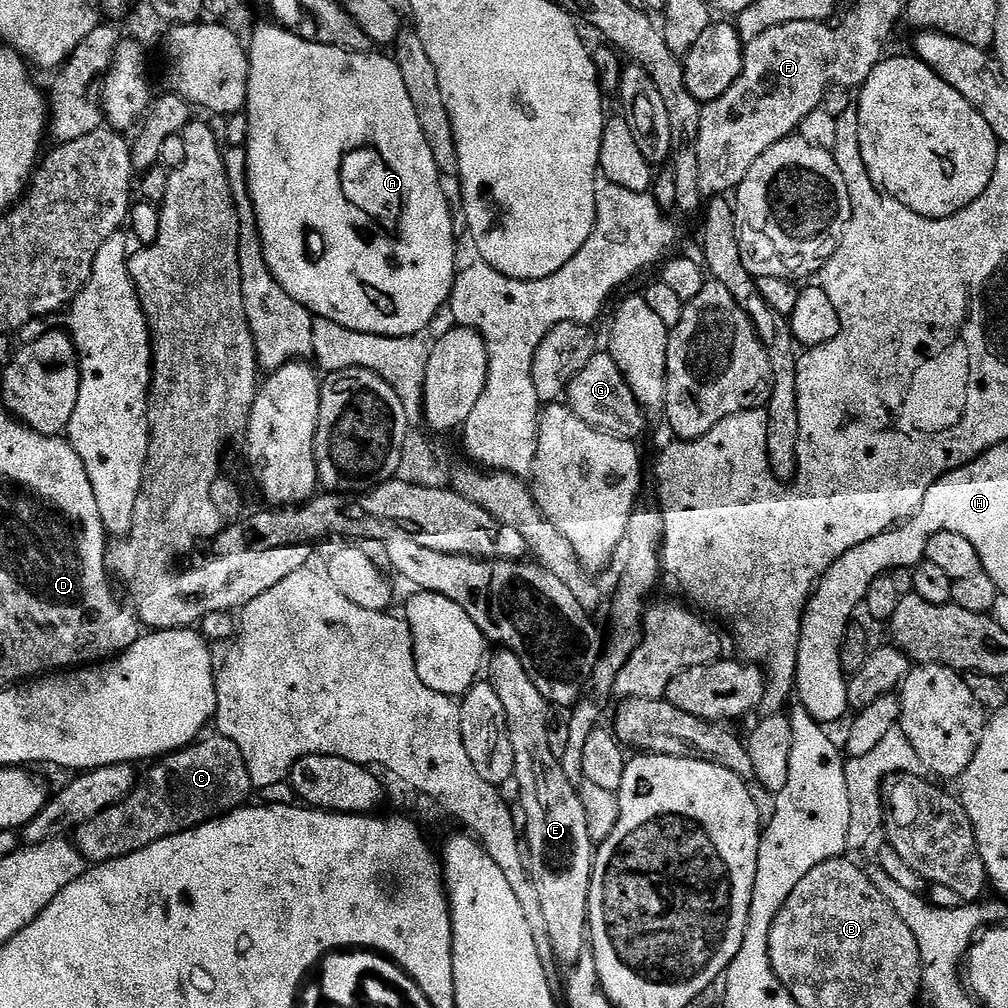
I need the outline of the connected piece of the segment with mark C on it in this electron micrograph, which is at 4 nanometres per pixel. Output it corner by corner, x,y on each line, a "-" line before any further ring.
219,734
203,740
153,763
122,803
98,814
74,833
74,846
85,861
99,866
141,852
154,842
189,832
249,803
248,795
253,795
254,789
238,746

